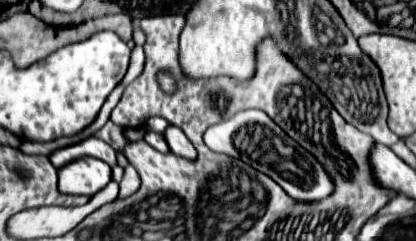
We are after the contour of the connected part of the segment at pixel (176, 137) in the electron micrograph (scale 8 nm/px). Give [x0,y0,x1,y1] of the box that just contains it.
[163,126,197,160]

